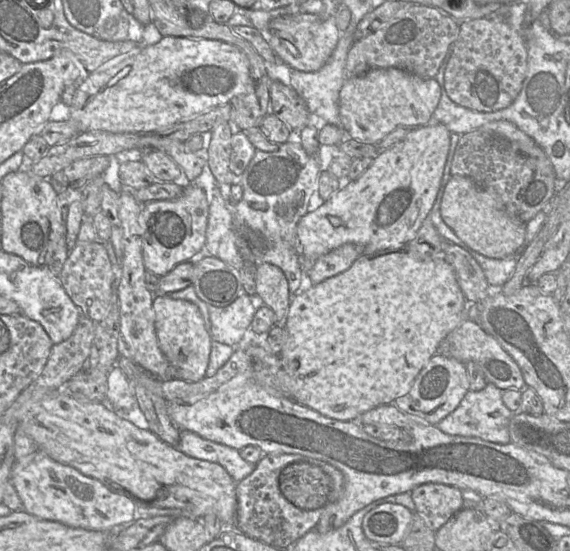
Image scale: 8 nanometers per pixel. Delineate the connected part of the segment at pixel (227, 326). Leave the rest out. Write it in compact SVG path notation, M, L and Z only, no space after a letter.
M247 293L227 306L209 304L209 333L212 340L231 346L238 344L246 330L250 328L255 312L260 306L259 296Z

